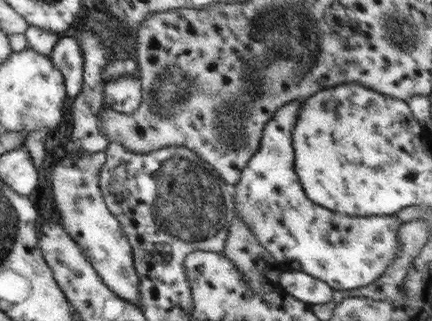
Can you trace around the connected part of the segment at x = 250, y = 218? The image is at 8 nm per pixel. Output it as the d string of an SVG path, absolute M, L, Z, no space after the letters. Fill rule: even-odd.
M290 101L288 105L277 110L273 121L266 127L261 149L243 170L242 180L236 185L237 214L251 226L258 240L269 250L280 268L313 275L314 278L329 283L334 292L354 291L355 288L362 288L370 284L386 272L388 265L400 250L397 230L402 222L399 222L395 214L350 218L350 216L326 210L308 198L294 170L292 144L292 129L296 125L299 110L301 110L300 106L303 106L303 103Z

